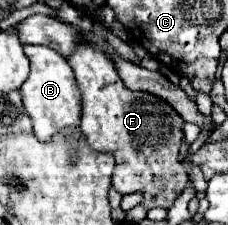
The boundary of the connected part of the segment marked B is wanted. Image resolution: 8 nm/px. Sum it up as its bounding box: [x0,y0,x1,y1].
[20,45,80,143]

